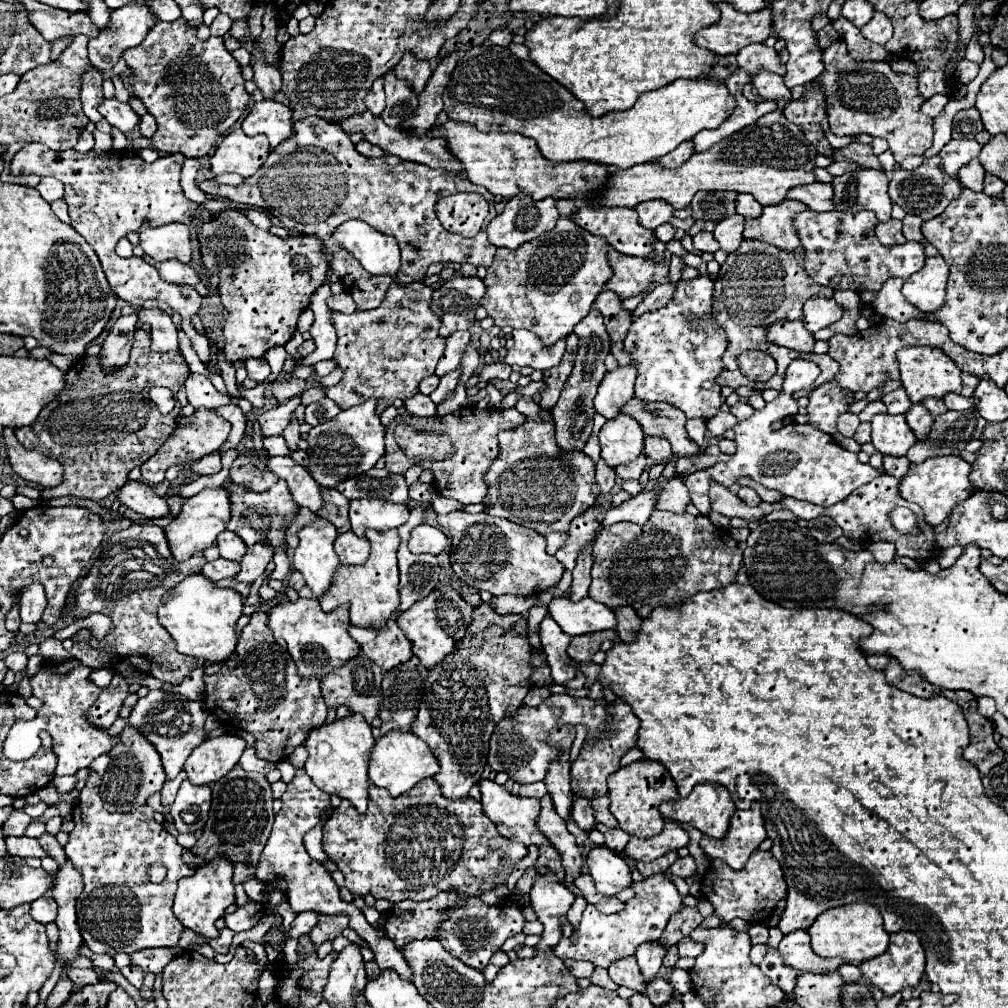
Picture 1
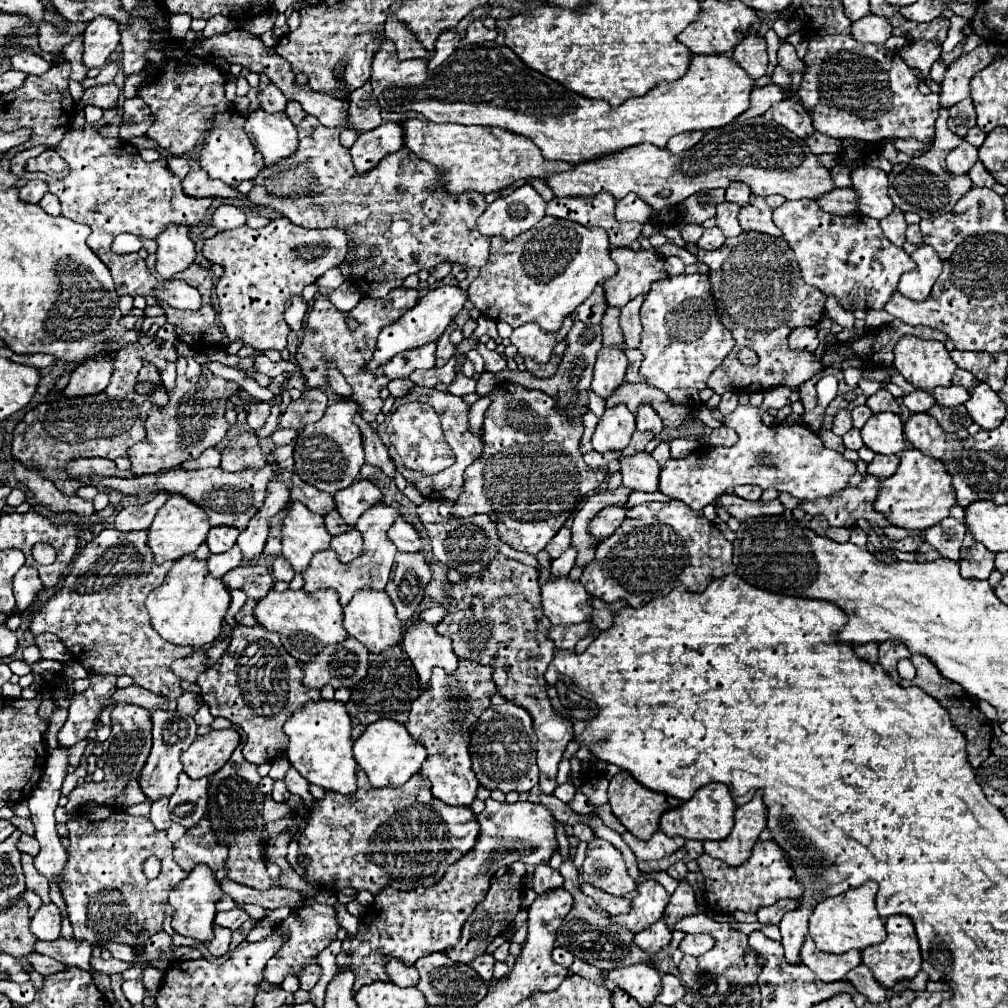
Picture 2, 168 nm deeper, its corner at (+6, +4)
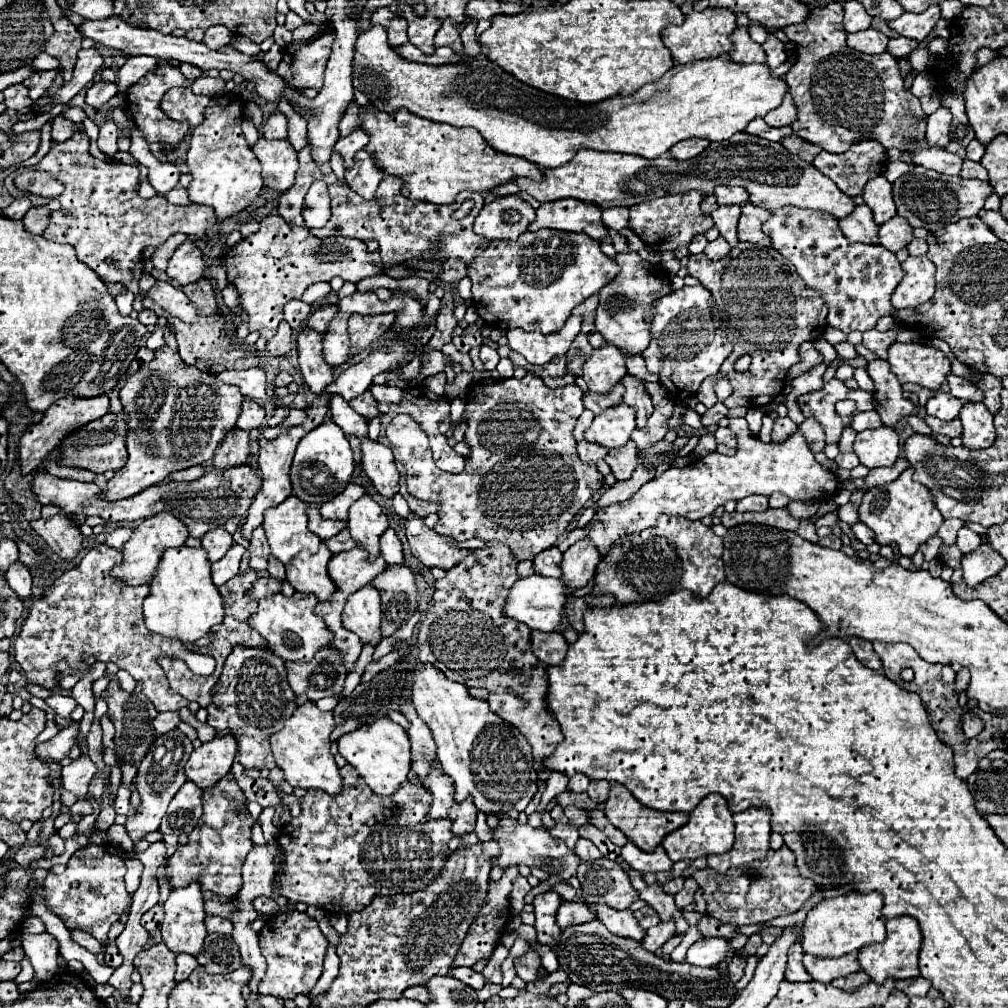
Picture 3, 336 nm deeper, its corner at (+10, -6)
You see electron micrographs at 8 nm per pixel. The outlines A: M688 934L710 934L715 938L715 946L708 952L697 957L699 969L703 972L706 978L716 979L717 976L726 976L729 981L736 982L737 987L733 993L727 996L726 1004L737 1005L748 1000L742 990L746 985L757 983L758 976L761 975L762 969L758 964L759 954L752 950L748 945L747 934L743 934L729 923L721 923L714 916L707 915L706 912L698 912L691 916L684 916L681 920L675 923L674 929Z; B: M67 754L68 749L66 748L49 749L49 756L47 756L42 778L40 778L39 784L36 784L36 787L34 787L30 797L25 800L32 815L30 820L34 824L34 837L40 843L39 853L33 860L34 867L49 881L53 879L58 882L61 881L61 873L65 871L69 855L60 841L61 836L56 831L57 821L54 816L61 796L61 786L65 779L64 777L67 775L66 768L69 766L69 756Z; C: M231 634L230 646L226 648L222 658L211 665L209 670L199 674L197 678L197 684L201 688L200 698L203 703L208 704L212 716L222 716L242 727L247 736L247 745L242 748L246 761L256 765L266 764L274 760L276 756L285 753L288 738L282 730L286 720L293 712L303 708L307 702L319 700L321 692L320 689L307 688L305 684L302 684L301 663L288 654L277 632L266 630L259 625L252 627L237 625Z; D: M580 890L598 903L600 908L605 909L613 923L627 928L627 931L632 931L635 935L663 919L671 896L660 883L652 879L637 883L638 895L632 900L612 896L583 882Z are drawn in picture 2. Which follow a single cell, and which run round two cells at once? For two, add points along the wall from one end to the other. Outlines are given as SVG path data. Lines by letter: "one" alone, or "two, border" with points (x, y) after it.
A: one
B: one
C: one
D: two, border (631, 900), (631, 907), (628, 912), (610, 916)

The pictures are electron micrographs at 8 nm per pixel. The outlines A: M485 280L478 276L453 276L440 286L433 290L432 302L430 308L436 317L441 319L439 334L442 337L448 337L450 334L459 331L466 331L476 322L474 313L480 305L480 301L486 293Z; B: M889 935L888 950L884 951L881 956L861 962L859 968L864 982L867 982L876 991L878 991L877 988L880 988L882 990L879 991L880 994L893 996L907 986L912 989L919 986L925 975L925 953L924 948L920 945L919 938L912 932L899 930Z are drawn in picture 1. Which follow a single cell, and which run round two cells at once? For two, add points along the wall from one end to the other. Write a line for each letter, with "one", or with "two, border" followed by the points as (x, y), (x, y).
A: one
B: one

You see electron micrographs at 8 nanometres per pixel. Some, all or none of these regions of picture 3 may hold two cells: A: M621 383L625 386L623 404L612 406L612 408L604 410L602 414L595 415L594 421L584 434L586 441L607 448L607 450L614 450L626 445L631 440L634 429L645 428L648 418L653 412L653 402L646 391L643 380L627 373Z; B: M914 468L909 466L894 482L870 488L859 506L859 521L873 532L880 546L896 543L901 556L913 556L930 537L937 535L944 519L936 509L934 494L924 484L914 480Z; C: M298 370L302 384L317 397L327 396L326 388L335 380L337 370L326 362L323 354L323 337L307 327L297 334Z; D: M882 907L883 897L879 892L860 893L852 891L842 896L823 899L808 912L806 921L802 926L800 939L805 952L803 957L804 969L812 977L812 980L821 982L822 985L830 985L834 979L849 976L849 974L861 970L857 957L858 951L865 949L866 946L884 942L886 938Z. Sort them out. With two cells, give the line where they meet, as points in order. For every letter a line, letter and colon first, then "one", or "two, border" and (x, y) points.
A: two, border (623, 403), (627, 404), (634, 411), (636, 428)
B: one
C: one
D: two, border (805, 953), (824, 958), (840, 957), (850, 952), (856, 953)

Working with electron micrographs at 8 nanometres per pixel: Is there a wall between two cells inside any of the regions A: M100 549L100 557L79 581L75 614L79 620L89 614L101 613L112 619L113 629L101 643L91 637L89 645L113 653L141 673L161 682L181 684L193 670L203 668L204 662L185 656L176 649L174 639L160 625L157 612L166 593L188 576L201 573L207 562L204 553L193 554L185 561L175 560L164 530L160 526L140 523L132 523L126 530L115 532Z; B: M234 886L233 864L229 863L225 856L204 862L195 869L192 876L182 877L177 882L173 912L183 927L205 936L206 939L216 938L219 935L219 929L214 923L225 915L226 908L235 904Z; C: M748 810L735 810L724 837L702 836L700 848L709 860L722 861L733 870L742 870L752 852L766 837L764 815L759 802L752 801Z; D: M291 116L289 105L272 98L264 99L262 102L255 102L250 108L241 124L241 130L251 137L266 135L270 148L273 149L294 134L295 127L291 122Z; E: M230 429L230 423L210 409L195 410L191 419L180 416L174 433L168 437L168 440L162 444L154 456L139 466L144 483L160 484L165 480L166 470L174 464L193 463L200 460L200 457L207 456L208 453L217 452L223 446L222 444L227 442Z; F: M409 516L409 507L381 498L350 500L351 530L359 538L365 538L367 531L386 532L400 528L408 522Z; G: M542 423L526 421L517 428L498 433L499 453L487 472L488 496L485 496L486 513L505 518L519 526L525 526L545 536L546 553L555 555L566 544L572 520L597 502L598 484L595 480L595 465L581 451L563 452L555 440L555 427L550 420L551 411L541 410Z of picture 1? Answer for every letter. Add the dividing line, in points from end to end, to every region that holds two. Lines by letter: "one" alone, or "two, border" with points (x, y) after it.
A: one
B: one
C: one
D: one
E: one
F: one
G: one

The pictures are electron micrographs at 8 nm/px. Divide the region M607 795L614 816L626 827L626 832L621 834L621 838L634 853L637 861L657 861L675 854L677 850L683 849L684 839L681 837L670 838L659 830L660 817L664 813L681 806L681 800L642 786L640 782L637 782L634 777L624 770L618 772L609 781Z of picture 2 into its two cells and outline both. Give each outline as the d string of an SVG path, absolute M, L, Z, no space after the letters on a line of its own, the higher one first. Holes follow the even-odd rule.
M621 770L610 781L607 790L609 805L612 808L614 816L626 827L627 832L631 832L640 840L648 840L654 832L659 829L660 817L664 813L681 806L681 800L673 798L667 794L654 792L640 782L637 782L628 772Z
M659 829L648 840L640 840L627 831L621 834L621 838L634 853L637 861L657 861L666 858L675 854L677 850L683 849L685 843L681 837L670 838Z

